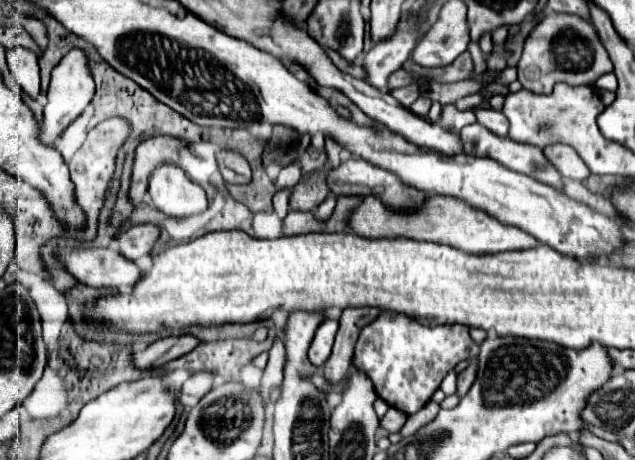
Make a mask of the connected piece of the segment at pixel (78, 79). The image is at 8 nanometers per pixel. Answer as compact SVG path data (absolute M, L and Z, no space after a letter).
M79 49L69 51L51 73L51 85L49 85L49 93L47 93L47 105L43 111L43 123L39 125L39 133L37 133L39 141L45 147L55 149L57 141L61 139L67 125L83 113L83 109L93 99L93 93L95 93L95 83L93 83L93 77L87 73L87 61L85 61L83 51L79 51Z

